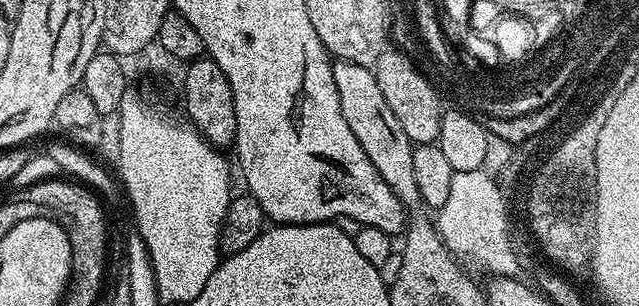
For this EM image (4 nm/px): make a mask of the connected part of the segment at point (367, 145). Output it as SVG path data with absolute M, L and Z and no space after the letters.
M336 59L332 64L332 72L334 89L338 89L338 105L342 105L342 117L346 117L346 125L354 129L354 137L358 137L358 145L362 145L362 153L370 157L382 181L390 185L392 192L399 197L401 204L407 210L408 207L412 211L421 210L418 180L414 178L412 156L414 144L406 137L398 117L394 117L386 97L382 97L382 89L378 89L375 70L345 59Z

